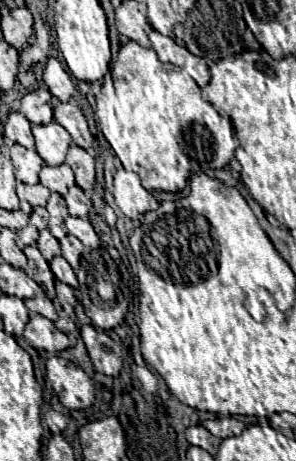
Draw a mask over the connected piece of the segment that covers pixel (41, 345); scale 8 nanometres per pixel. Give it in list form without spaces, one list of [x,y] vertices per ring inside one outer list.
[[[32,315],[26,329],[24,329],[24,339],[30,347],[34,349],[44,349],[48,355],[64,351],[70,341],[66,333],[58,331],[54,323],[42,315]]]

